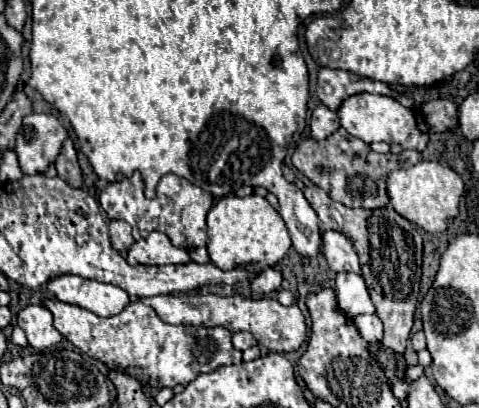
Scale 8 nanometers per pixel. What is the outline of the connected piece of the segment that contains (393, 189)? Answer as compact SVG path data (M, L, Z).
M421 160L411 168L395 170L387 176L387 194L389 206L407 218L417 228L423 228L431 234L443 232L453 218L459 214L459 200L463 196L463 180L459 174L439 162Z

